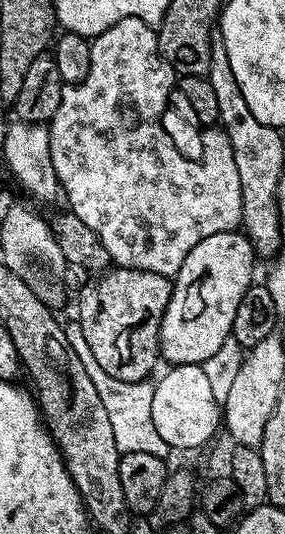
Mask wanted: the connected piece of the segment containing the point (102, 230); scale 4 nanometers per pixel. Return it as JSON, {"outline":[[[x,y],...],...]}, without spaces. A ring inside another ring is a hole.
{"outline":[[[133,16],[122,18],[122,22],[110,26],[110,30],[92,40],[90,74],[86,74],[86,78],[80,84],[65,84],[62,102],[58,102],[58,110],[48,124],[50,158],[54,162],[54,174],[60,183],[60,192],[68,199],[67,207],[70,211],[78,214],[78,218],[82,218],[82,222],[86,222],[86,226],[90,226],[90,230],[94,230],[94,234],[102,238],[102,246],[106,246],[109,261],[116,266],[150,270],[169,278],[175,277],[182,262],[186,262],[186,254],[190,254],[190,250],[194,250],[194,246],[198,246],[202,238],[239,229],[242,224],[242,186],[238,182],[238,166],[234,166],[234,150],[230,146],[228,135],[219,127],[209,127],[204,132],[204,155],[199,158],[182,155],[174,146],[174,142],[170,142],[160,121],[162,110],[168,104],[168,96],[173,91],[174,73],[158,50],[156,28]]]}

